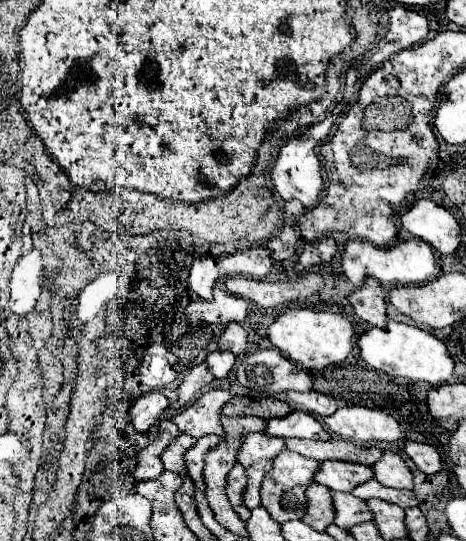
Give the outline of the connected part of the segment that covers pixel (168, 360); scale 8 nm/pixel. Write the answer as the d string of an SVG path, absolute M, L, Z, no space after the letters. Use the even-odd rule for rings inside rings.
M159 343L145 347L143 359L137 369L141 385L145 385L149 389L163 389L163 387L171 385L173 381L177 381L177 373L173 371L175 363L177 363L177 359L167 347L163 347Z

